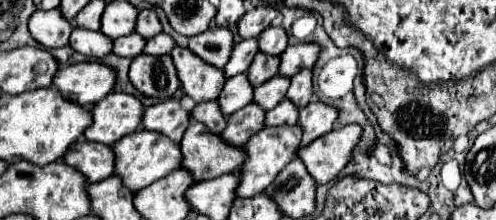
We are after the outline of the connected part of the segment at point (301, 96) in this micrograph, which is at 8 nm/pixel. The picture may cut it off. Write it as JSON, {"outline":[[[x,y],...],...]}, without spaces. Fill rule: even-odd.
{"outline":[[[305,69],[299,71],[293,79],[291,79],[291,87],[287,91],[287,99],[291,99],[299,109],[305,107],[313,97],[313,71]]]}

